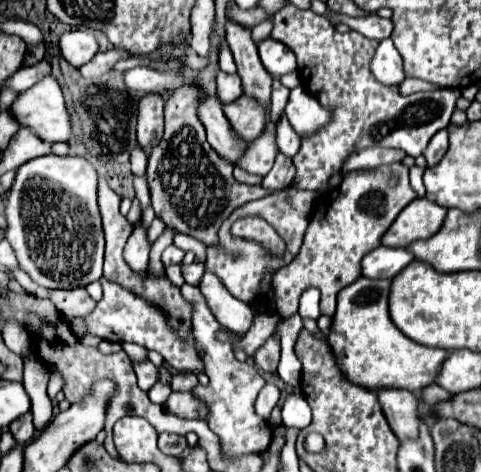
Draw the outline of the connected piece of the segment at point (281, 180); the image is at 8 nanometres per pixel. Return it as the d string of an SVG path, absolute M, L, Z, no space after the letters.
M278 152L274 168L262 178L260 186L266 188L266 190L270 190L270 192L282 190L282 188L290 186L290 182L294 180L294 174L296 174L296 168L292 164L292 158L288 158L282 152Z

